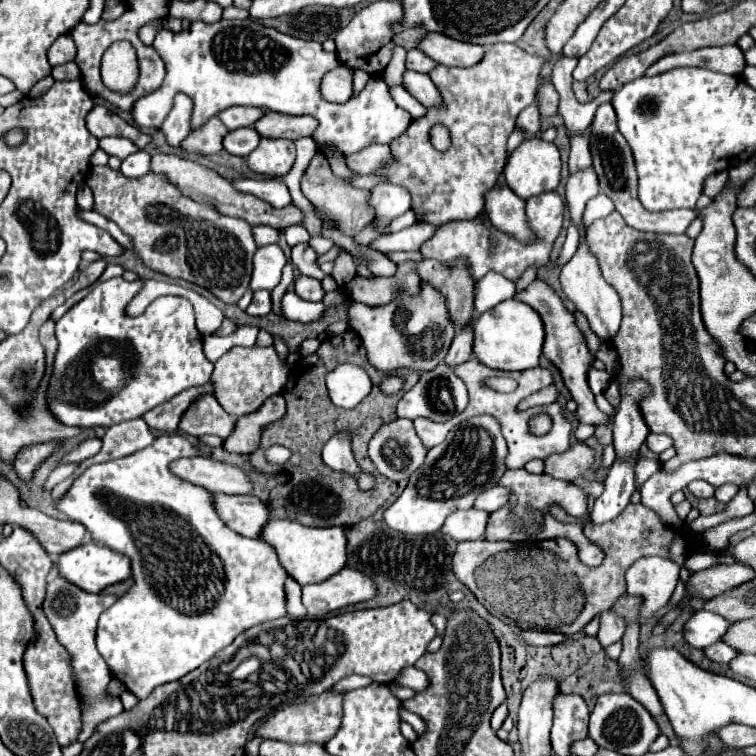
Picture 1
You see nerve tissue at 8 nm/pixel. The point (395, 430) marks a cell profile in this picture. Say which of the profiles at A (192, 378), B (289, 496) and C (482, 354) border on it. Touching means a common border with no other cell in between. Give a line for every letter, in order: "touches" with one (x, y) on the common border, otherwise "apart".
A: apart
B: touches (370, 458)
C: apart

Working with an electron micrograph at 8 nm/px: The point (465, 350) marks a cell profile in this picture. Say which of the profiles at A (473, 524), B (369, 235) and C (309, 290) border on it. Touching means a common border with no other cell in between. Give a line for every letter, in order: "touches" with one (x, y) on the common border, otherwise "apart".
A: apart
B: apart
C: apart

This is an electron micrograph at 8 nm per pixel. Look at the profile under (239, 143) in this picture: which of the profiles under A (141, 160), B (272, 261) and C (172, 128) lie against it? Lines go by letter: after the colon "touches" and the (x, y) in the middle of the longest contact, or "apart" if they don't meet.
A: apart
B: apart
C: apart

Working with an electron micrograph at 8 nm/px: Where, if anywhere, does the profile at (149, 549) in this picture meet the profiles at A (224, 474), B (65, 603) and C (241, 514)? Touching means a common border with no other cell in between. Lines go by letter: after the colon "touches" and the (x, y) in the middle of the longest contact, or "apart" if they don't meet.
A: touches (184, 478)
B: touches (96, 642)
C: touches (226, 524)

